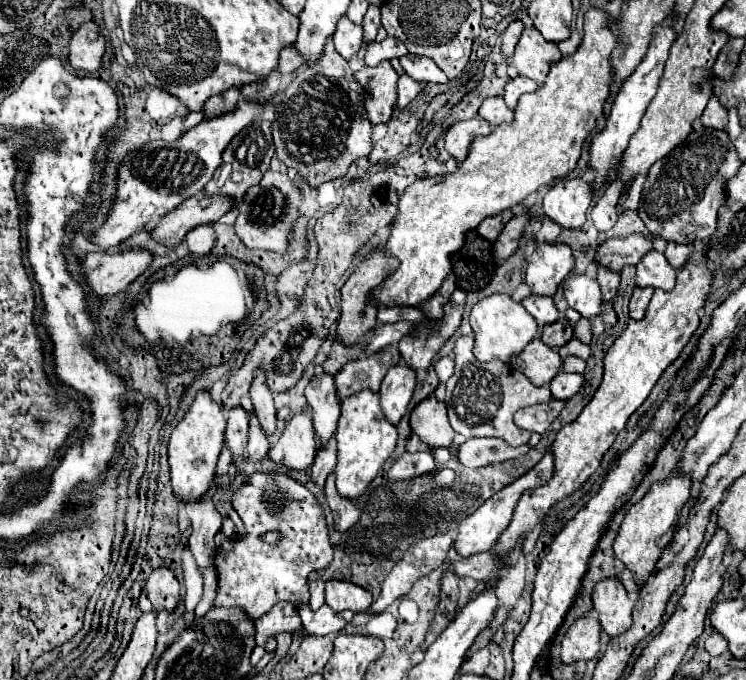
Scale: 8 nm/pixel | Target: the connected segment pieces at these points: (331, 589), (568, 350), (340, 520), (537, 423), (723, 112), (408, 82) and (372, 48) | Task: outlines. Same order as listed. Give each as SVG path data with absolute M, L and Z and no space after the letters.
M344 580L326 582L326 604L336 612L344 612L344 610L350 610L354 614L366 612L372 600L374 600L372 594L358 584Z
M574 338L574 340L570 340L566 346L562 346L560 350L558 350L560 354L562 354L562 358L566 358L566 356L580 356L580 358L588 358L590 354L592 354L592 348L588 346L588 344L584 344L584 342L580 342L578 338Z
M330 474L328 482L326 482L326 500L328 506L332 510L332 518L334 518L334 530L336 532L346 532L350 530L358 520L360 520L360 510L348 502L346 498L342 498L334 486L334 474Z
M550 400L546 404L538 404L538 406L530 406L530 408L522 408L516 412L514 422L530 432L540 432L544 434L546 428L550 426L550 422L562 412L564 408L564 400Z
M712 96L704 114L702 114L702 124L708 128L724 128L728 124L728 110L720 104L718 96Z
M404 74L404 76L400 78L400 82L398 82L398 106L400 106L400 108L406 108L412 100L418 98L420 92L422 92L420 82L416 82L416 80L412 80L412 78L408 78L408 76Z
M386 38L382 42L372 42L366 50L366 66L378 66L384 60L392 60L392 58L402 58L408 54L408 48L396 40L396 38Z

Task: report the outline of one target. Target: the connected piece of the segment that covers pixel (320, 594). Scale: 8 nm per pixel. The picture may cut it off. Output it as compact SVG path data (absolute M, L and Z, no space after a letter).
M314 580L310 582L310 608L318 610L324 604L324 582Z

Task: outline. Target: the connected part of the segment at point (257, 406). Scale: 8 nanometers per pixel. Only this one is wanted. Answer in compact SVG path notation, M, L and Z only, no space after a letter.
M258 370L252 390L250 390L250 398L254 404L254 414L260 420L260 428L264 432L266 438L270 438L276 432L276 408L274 408L274 400L272 400L272 392L268 390L266 382L264 382L264 372Z

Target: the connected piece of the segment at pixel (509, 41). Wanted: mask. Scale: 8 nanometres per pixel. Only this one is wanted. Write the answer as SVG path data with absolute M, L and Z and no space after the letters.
M514 20L504 30L504 34L502 34L502 52L504 52L504 58L512 58L514 50L516 50L516 44L520 40L522 28L524 28L524 24L520 20Z

